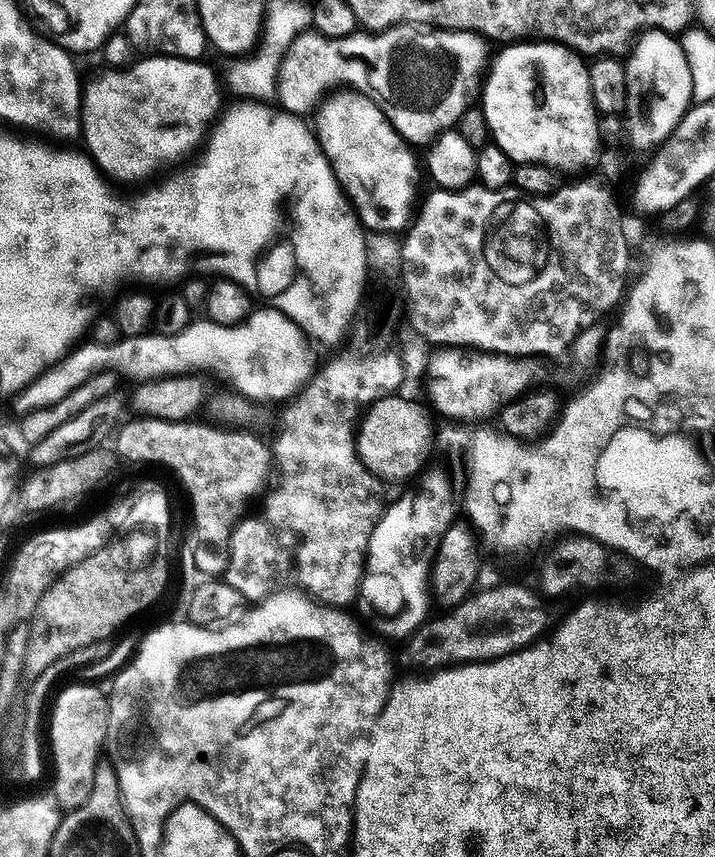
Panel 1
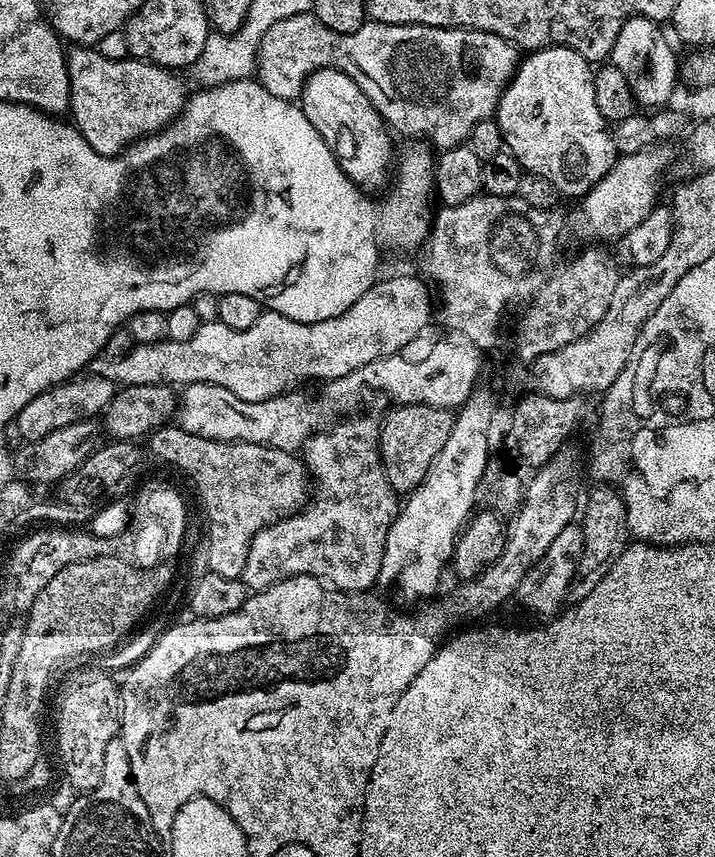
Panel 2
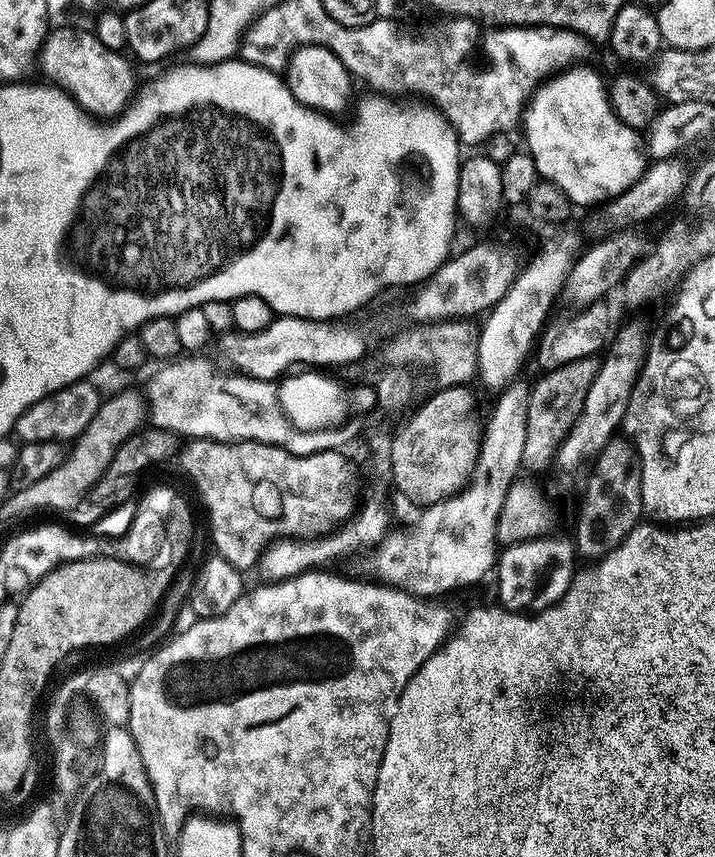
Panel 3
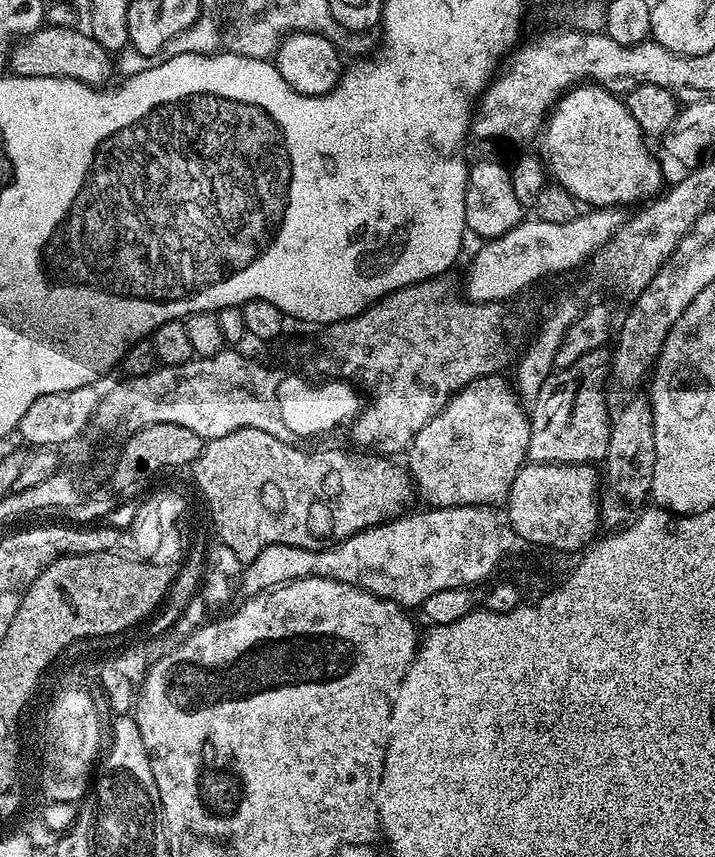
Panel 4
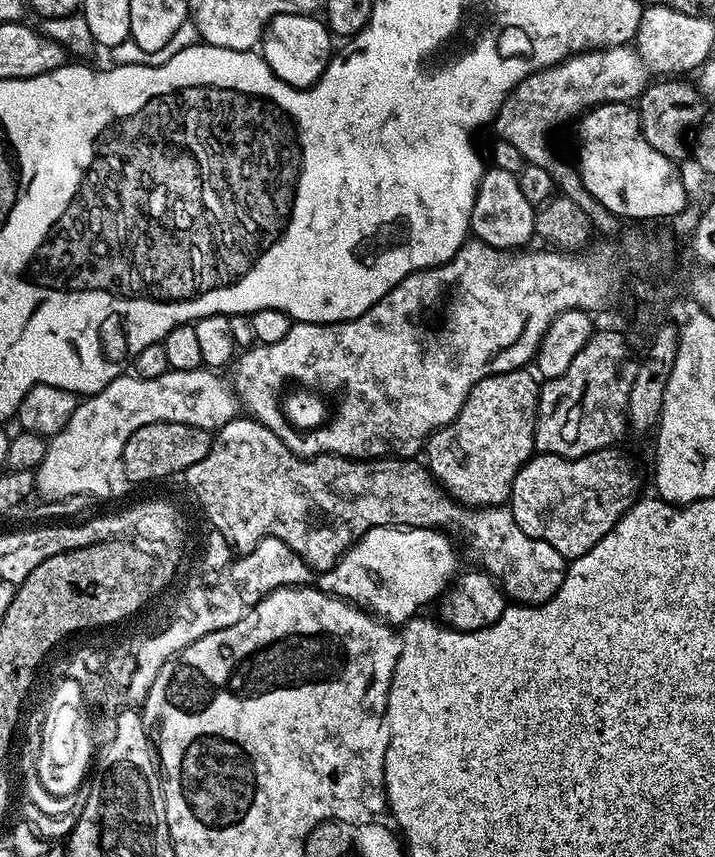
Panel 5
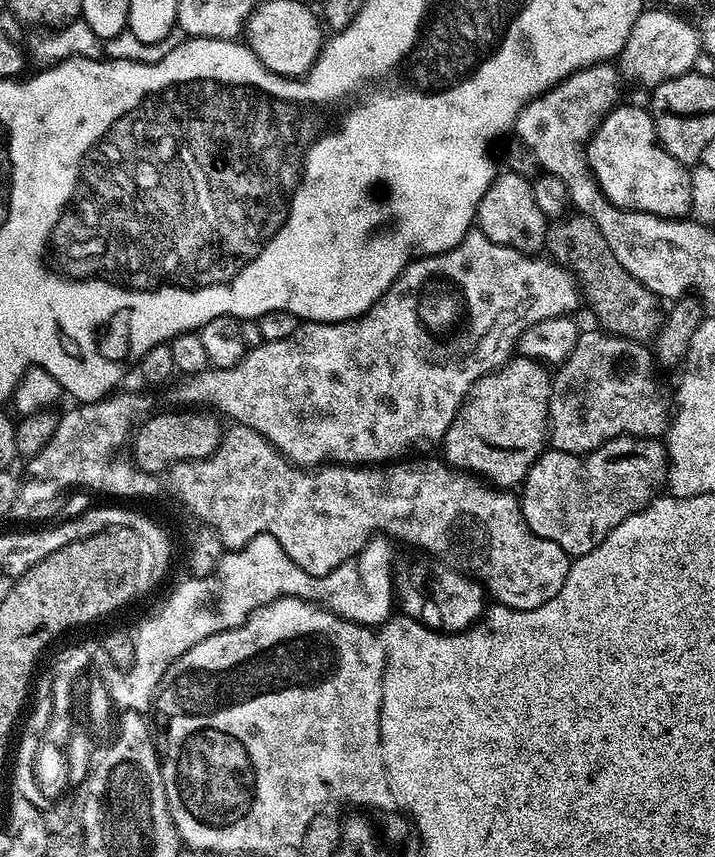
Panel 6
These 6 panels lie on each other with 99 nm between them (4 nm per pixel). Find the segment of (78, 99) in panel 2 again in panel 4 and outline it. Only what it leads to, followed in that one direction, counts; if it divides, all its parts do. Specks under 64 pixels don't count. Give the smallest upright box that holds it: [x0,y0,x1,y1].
[10,26,114,86]

